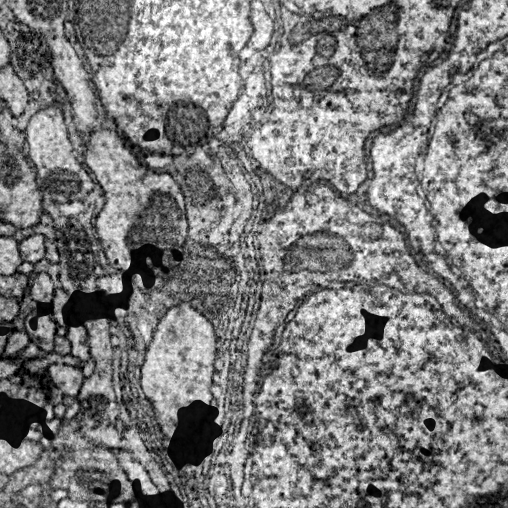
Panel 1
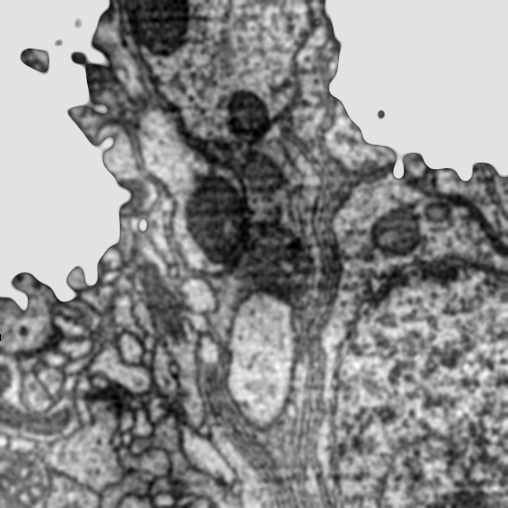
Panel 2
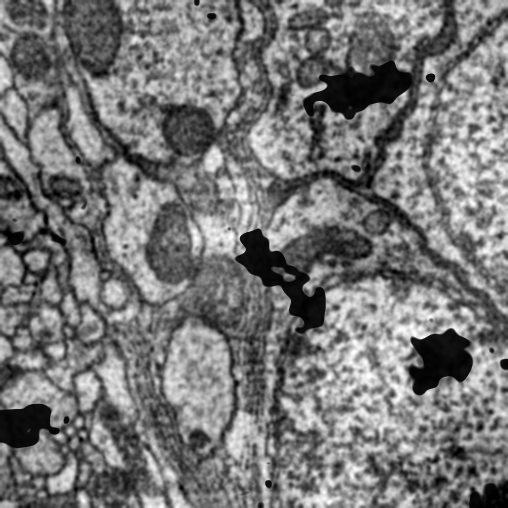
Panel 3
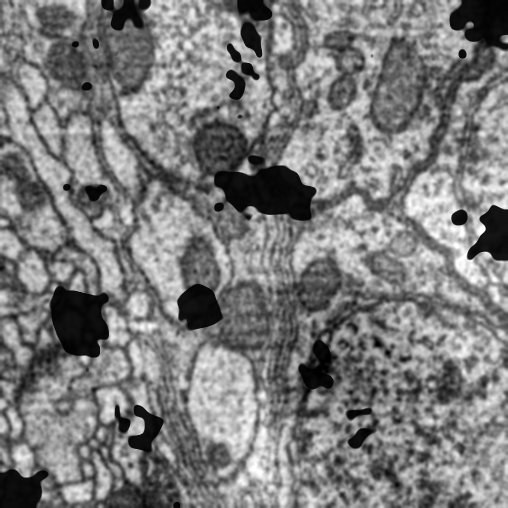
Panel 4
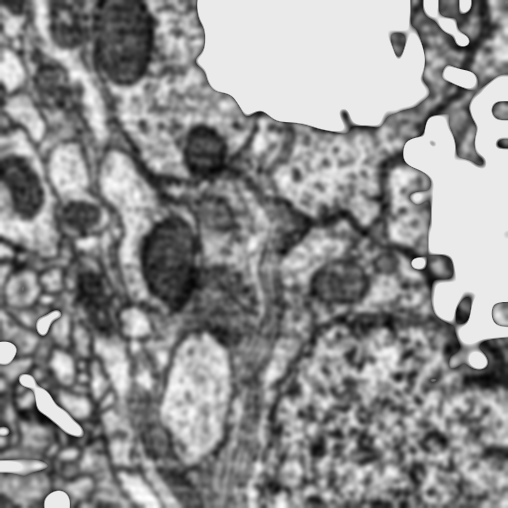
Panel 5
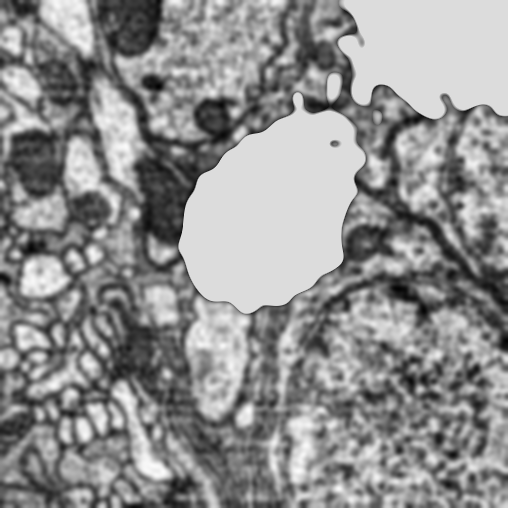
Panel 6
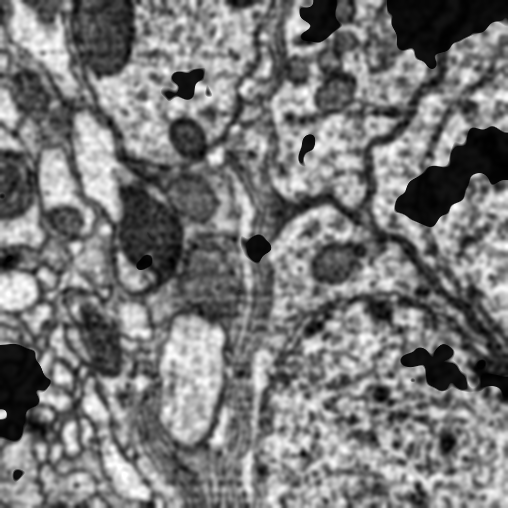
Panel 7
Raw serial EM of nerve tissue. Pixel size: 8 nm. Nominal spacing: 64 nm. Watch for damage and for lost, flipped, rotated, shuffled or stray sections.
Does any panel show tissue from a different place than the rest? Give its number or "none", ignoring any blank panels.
none

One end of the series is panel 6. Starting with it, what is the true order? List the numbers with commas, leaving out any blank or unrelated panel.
6, 7, 2, 5, 1, 3, 4

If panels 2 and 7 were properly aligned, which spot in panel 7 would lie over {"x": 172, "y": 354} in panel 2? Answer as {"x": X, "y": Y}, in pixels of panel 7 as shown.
{"x": 101, "y": 379}

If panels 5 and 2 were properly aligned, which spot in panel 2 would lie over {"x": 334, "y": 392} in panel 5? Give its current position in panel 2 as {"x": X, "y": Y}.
{"x": 398, "y": 348}

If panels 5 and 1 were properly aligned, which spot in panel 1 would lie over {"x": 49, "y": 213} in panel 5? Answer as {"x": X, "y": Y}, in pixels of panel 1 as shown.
{"x": 30, "y": 181}

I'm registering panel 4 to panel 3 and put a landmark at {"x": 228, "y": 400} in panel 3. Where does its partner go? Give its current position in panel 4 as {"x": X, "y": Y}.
{"x": 249, "y": 415}

